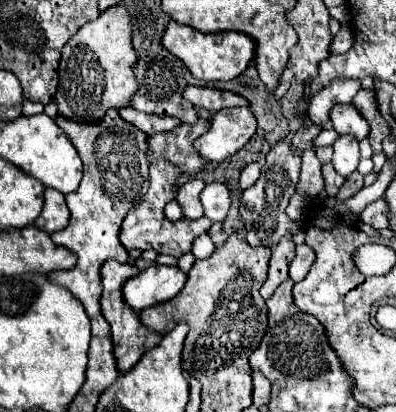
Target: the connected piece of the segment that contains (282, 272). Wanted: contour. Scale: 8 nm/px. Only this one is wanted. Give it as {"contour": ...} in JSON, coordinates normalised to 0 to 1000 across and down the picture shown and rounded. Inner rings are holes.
{"contour":[[[725,568],[684,602],[684,636],[679,636],[679,675],[659,694],[659,718],[674,728],[705,689],[730,680],[730,636],[745,626],[745,592],[740,568]]]}

